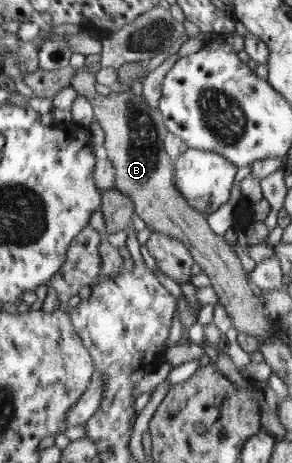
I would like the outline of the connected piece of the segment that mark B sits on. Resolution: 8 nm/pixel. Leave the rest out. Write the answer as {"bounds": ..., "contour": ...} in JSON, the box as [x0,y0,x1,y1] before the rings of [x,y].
{"bounds":[91,88,276,344],"contour":[[[116,88],[106,96],[96,95],[96,98],[91,100],[91,106],[95,114],[94,119],[104,130],[104,146],[115,170],[115,188],[132,199],[135,206],[135,215],[140,217],[152,231],[170,235],[184,243],[184,246],[194,257],[194,262],[199,264],[201,270],[209,276],[211,287],[216,291],[219,302],[226,308],[228,316],[232,318],[233,328],[238,333],[258,337],[260,344],[274,336],[275,331],[272,328],[276,328],[276,326],[266,319],[262,300],[254,295],[234,247],[231,247],[223,236],[216,235],[210,229],[207,216],[191,207],[184,195],[181,195],[179,188],[175,186],[174,160],[165,151],[165,136],[168,130],[164,124],[162,111],[158,107],[151,108],[142,95],[136,95],[130,91],[124,93]]]}

